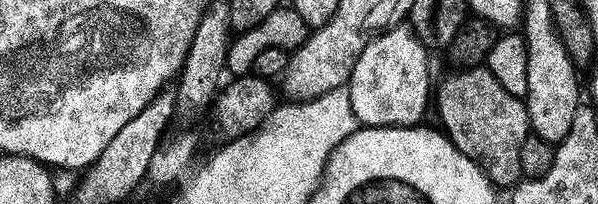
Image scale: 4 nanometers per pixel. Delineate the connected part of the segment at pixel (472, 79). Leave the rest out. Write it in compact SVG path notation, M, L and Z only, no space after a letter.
M484 65L457 69L435 87L435 105L441 118L440 130L471 161L480 165L493 186L512 188L522 178L520 146L531 133L524 100L507 93Z

